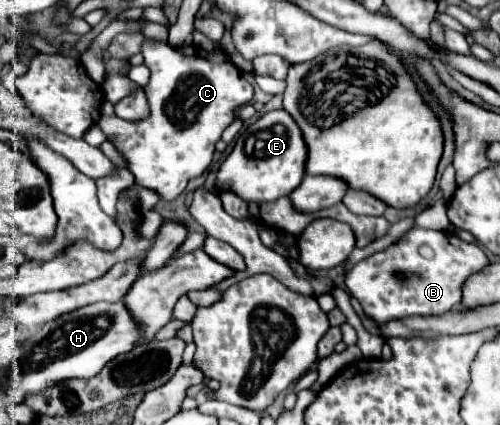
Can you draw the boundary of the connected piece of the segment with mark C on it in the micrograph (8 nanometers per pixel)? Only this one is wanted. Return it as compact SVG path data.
M145 40L141 46L141 54L145 58L145 66L151 70L151 80L145 86L149 116L137 122L121 120L117 116L101 116L97 122L101 132L125 160L127 170L135 176L135 184L153 190L161 200L167 202L175 200L185 190L191 178L201 176L209 168L215 144L221 138L223 130L235 120L235 110L253 98L253 86L243 78L229 56L225 56L221 50L205 52L197 46L191 46L189 50L191 54L187 54L187 48L181 50L169 44Z

